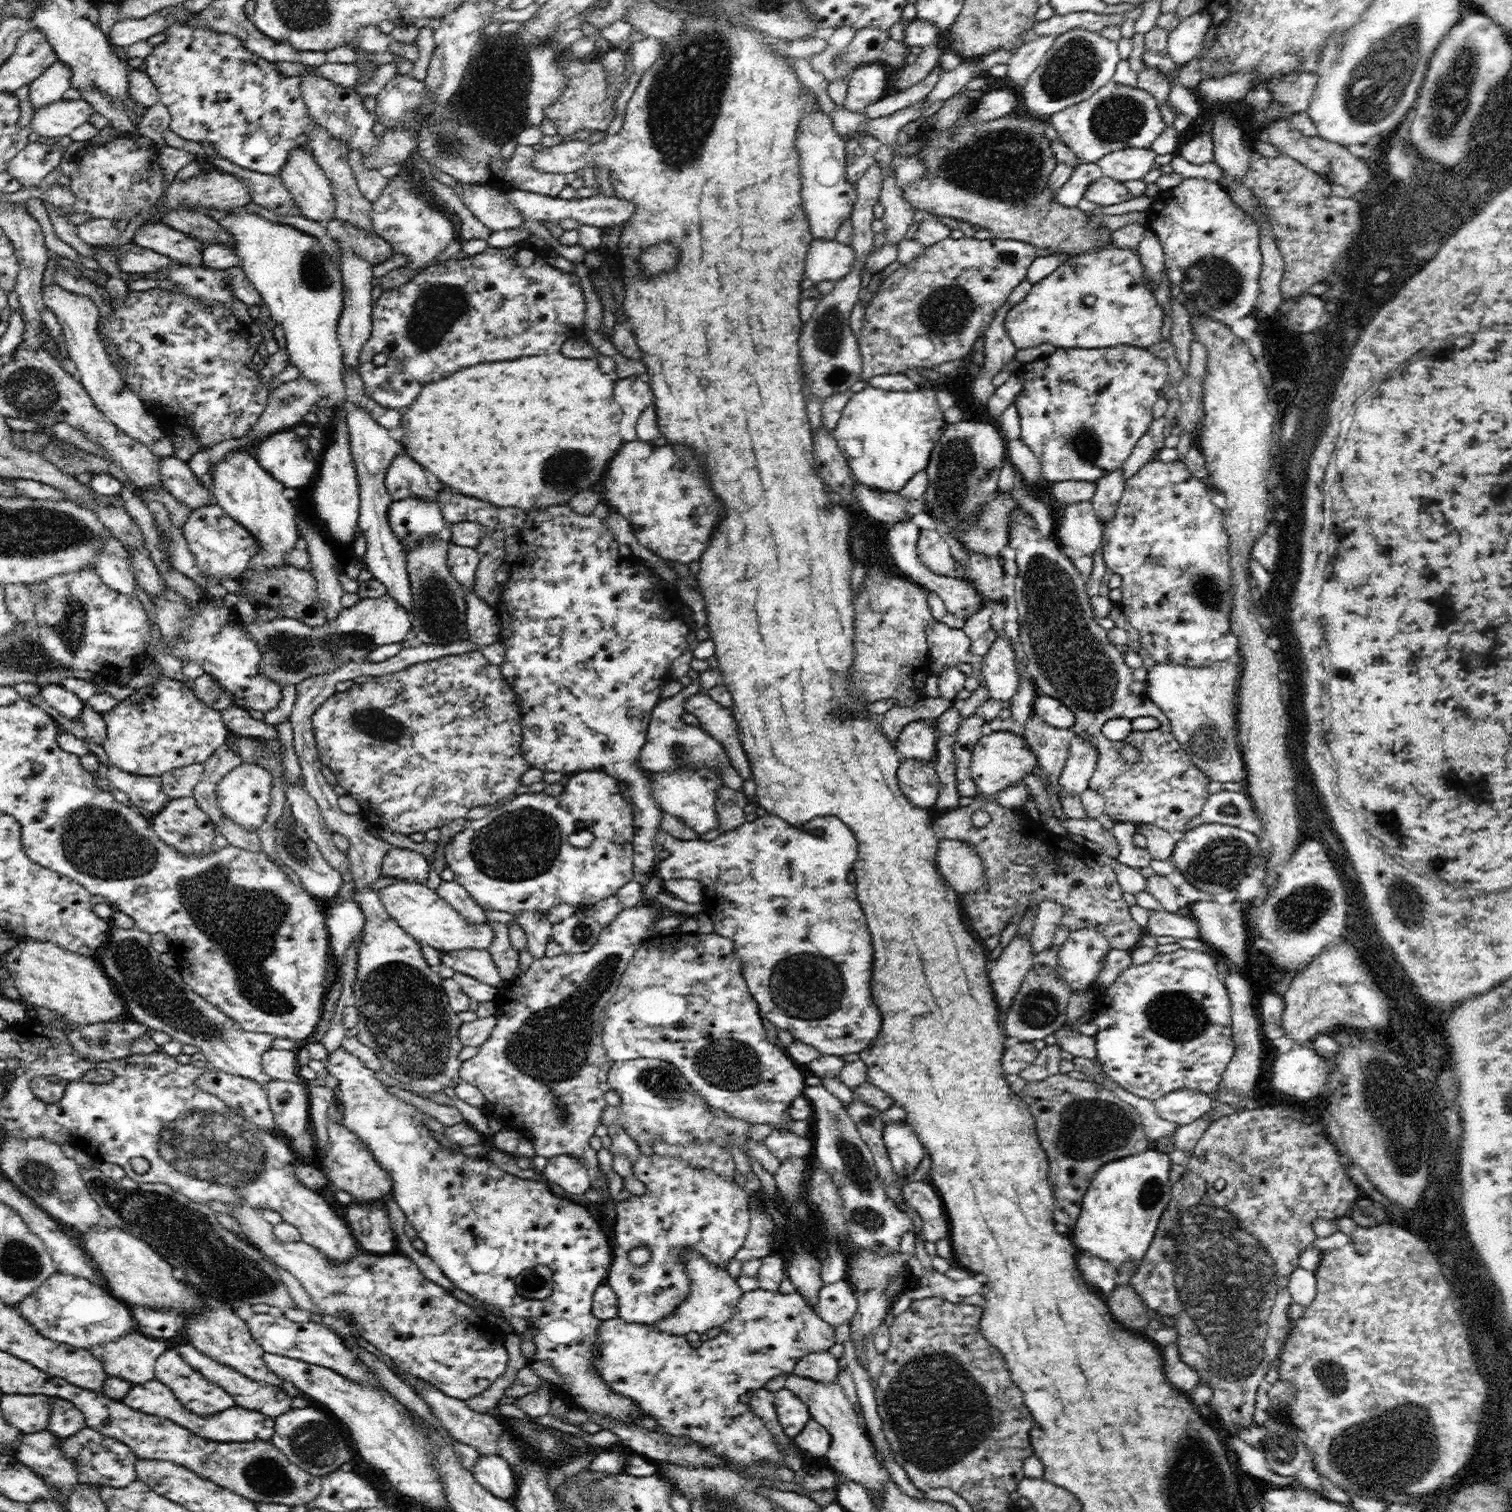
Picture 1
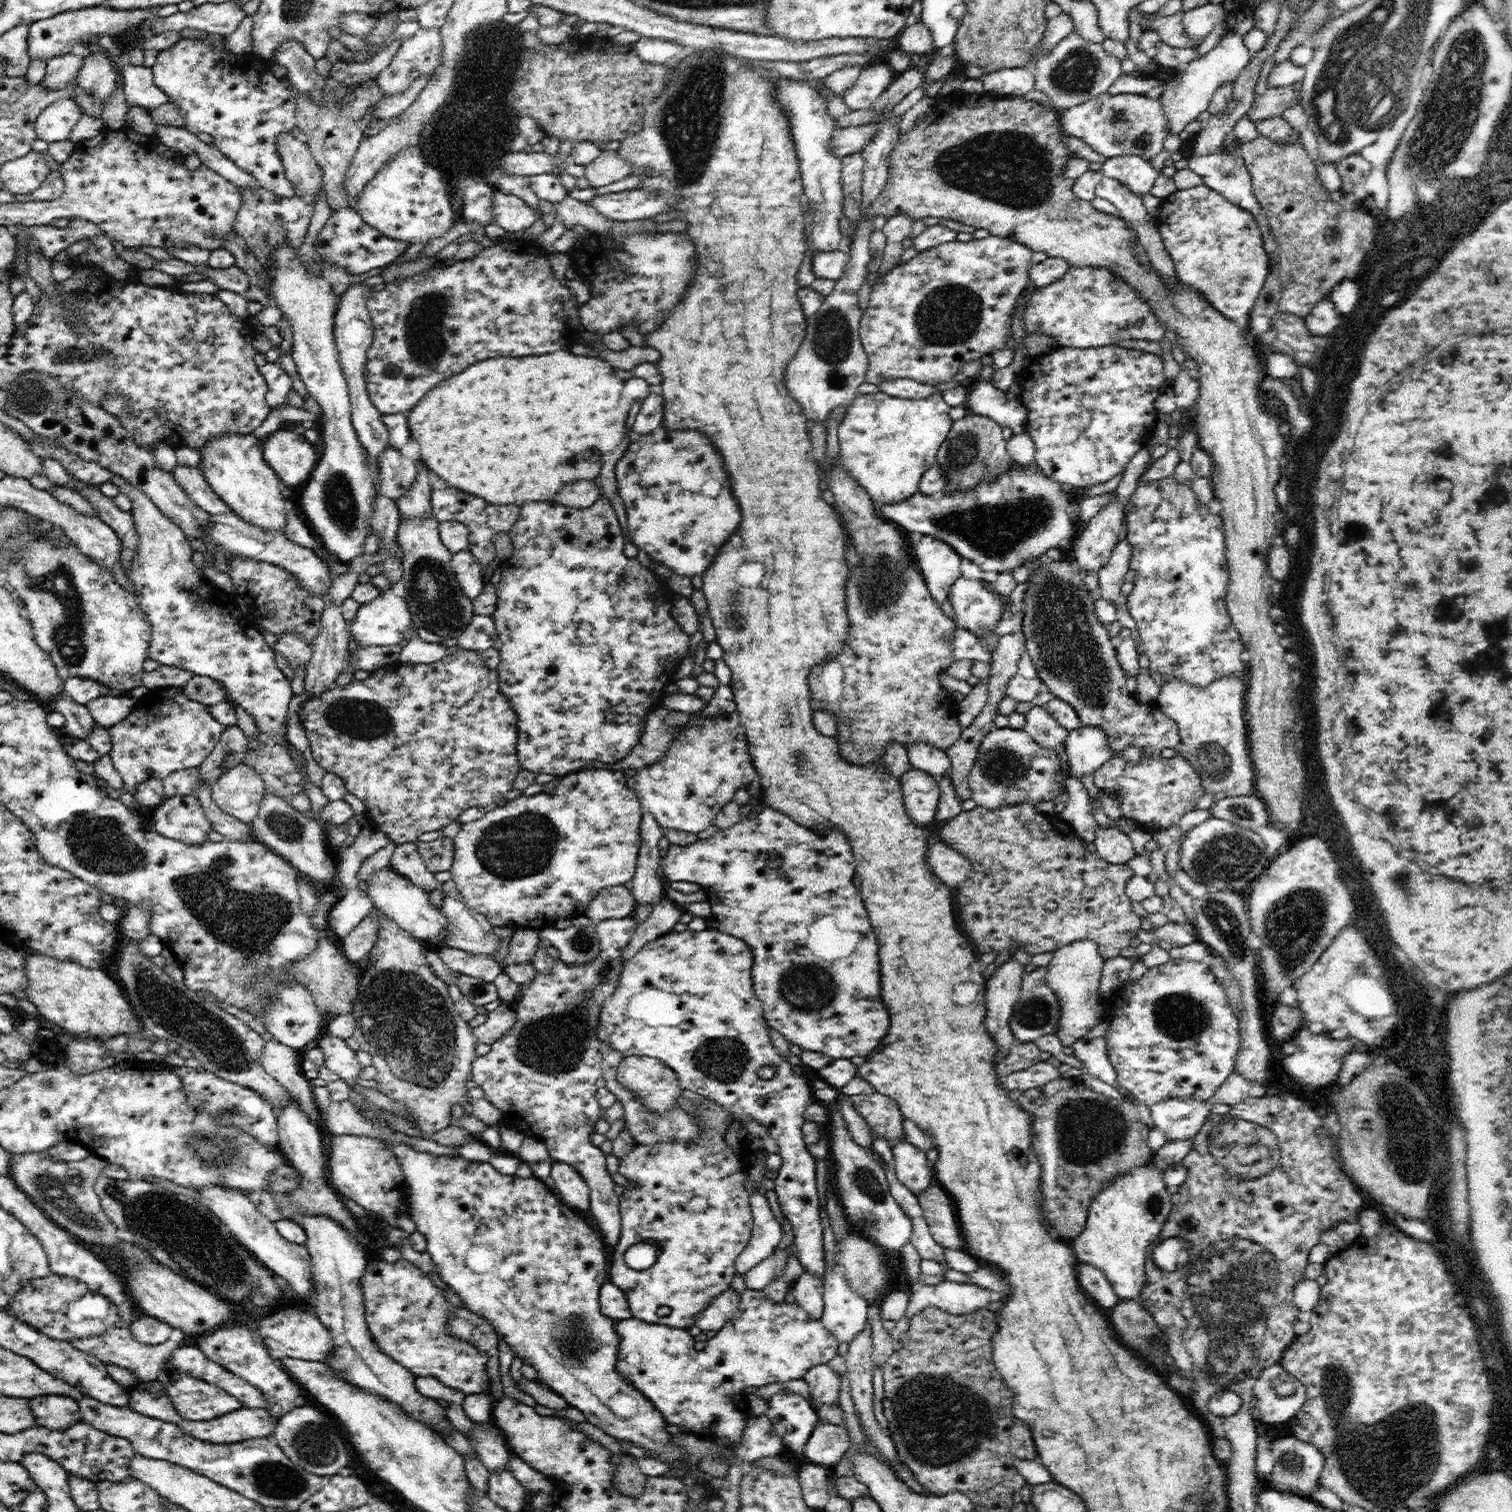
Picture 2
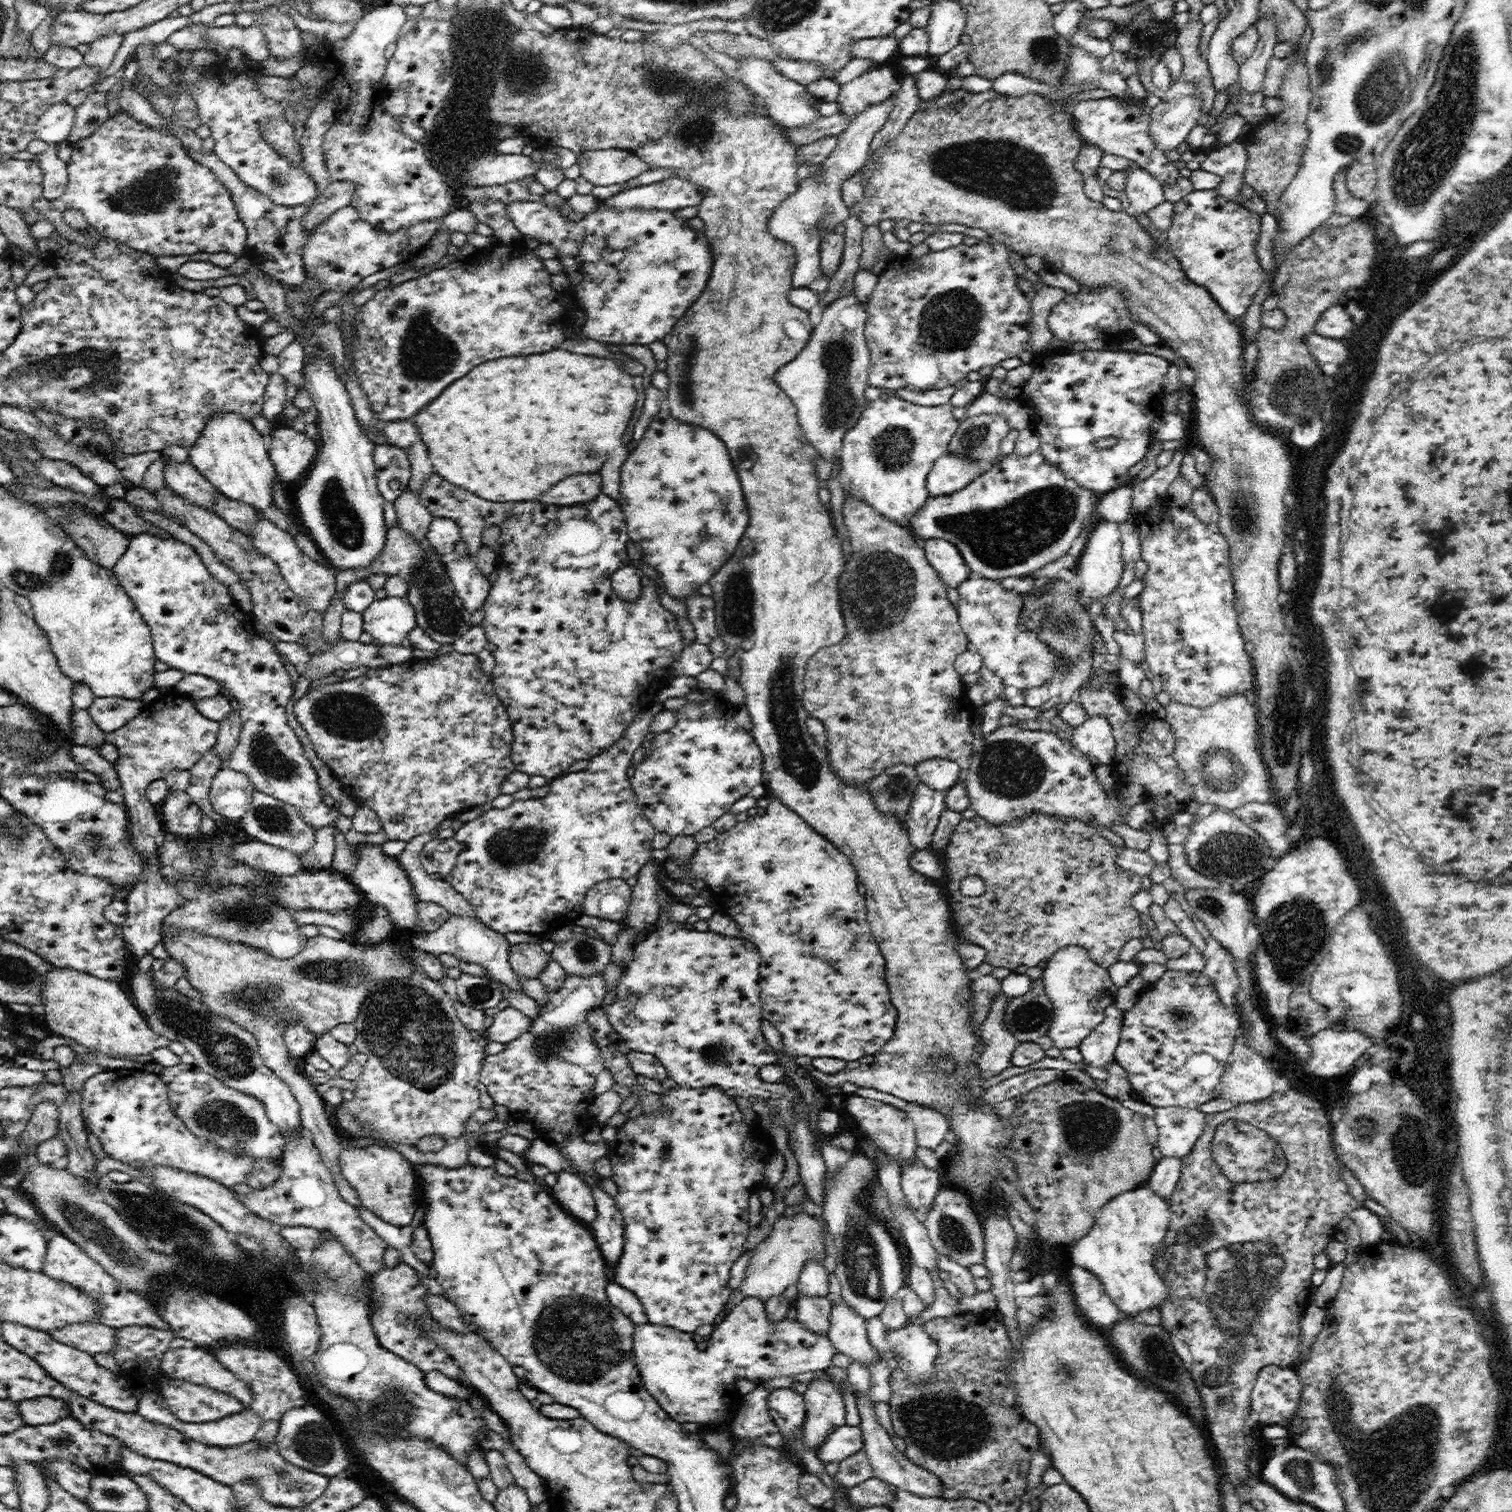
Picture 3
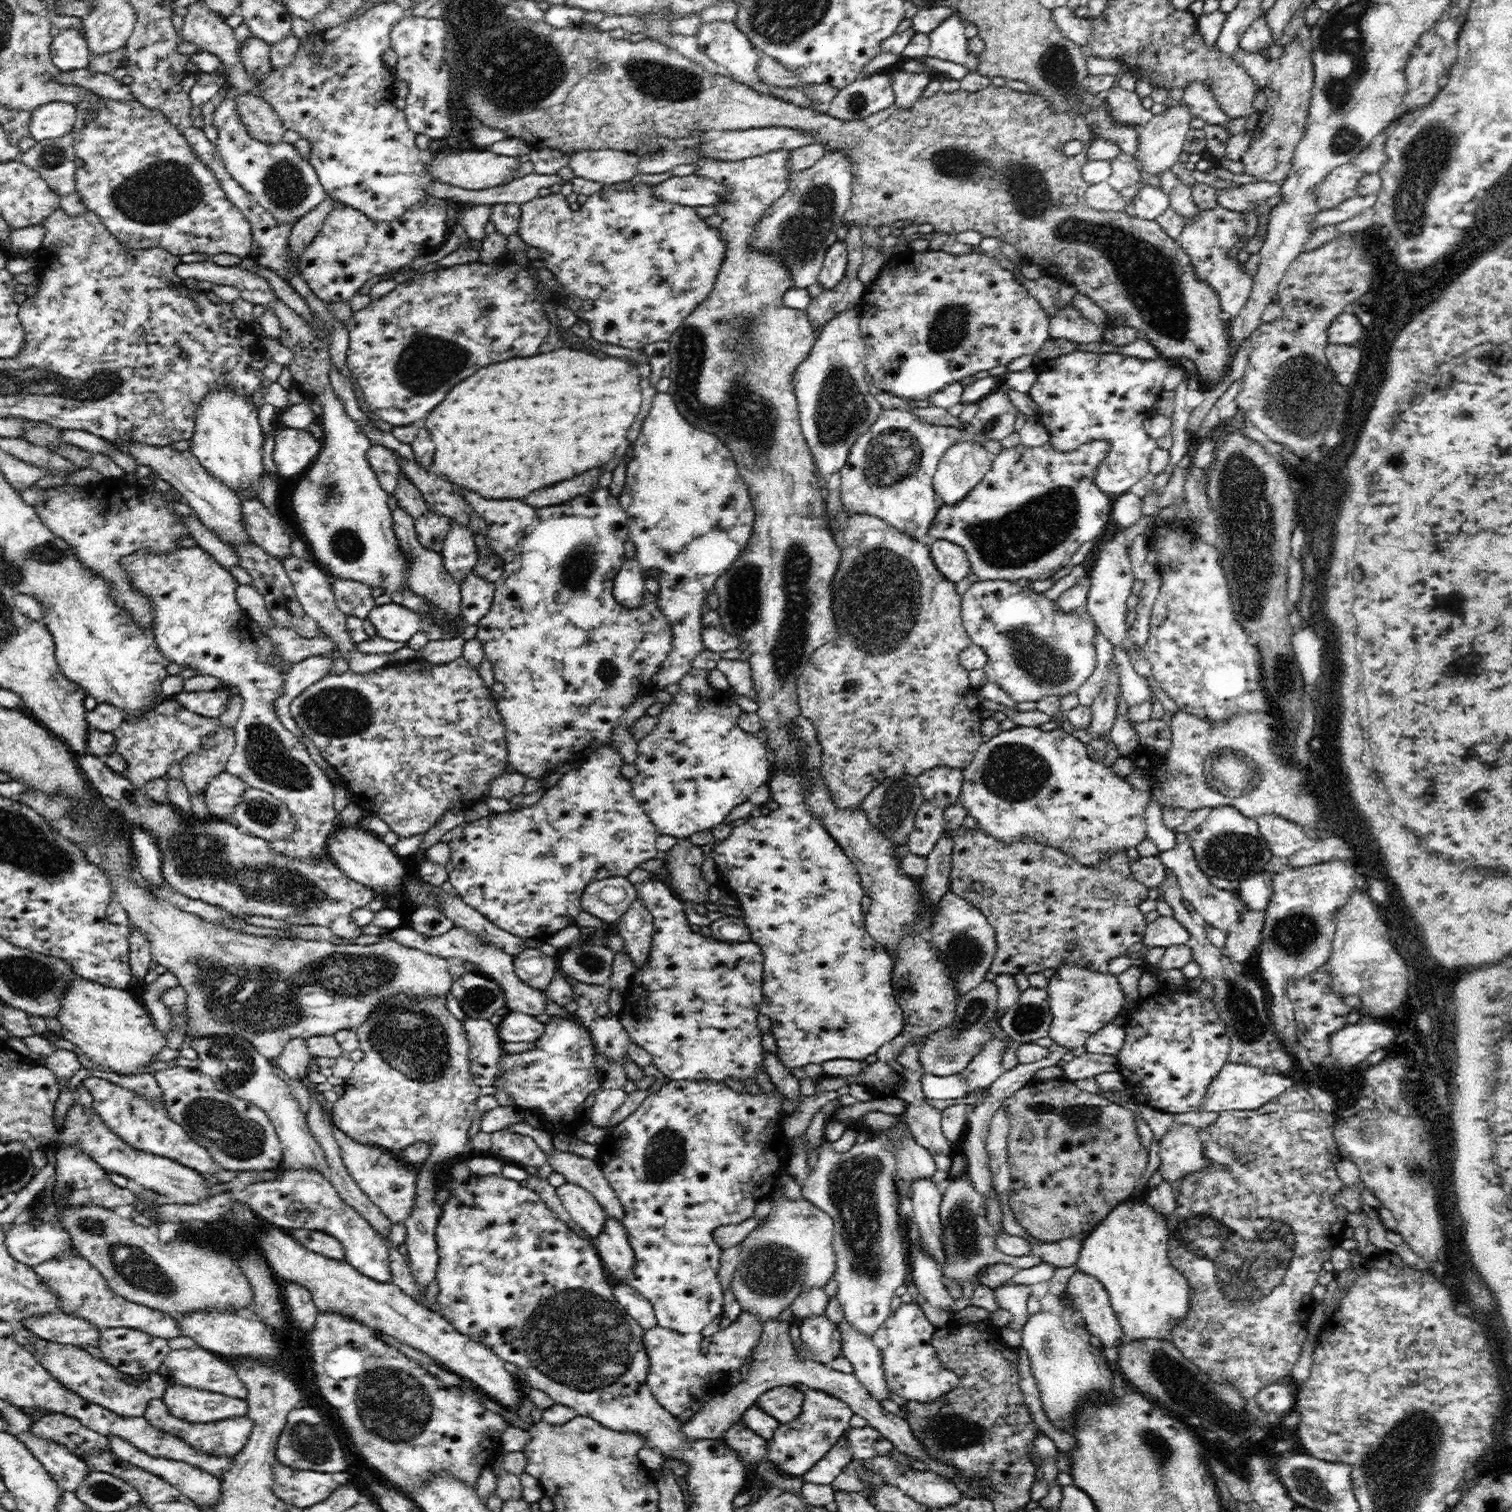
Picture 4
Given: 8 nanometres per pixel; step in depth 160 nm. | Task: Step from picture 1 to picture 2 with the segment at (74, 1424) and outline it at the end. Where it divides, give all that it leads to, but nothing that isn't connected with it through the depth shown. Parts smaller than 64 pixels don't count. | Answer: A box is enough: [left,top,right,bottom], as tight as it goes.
[28,1396,80,1429]

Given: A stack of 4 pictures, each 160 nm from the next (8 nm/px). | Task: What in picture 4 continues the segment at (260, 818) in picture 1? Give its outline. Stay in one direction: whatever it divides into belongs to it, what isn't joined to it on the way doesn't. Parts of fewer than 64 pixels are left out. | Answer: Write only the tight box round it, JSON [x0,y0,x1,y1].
[203,771,245,818]

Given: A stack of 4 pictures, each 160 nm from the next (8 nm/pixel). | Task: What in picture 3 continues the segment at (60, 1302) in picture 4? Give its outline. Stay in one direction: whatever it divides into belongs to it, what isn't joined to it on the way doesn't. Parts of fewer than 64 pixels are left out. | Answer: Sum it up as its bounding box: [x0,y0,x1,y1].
[41,1234,170,1330]

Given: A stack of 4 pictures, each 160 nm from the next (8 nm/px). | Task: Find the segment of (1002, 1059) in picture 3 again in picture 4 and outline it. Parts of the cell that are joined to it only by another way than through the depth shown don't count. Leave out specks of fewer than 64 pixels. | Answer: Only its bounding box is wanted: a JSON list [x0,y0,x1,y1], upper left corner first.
[922,1039,1004,1100]

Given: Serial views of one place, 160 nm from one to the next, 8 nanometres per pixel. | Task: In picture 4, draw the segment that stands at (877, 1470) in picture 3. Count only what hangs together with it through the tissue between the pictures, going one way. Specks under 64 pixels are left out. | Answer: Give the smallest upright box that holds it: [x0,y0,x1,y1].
[869,1457,964,1509]

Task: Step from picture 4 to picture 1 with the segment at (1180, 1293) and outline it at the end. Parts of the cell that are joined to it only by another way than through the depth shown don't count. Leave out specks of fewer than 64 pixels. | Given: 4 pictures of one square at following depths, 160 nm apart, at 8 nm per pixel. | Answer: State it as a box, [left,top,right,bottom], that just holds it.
[1073,1148,1173,1289]

